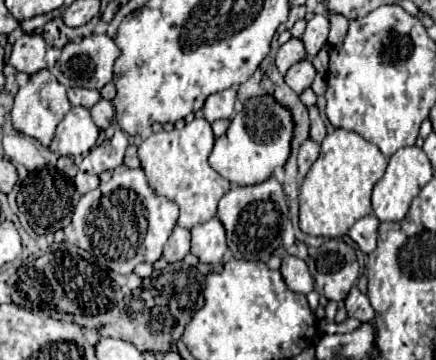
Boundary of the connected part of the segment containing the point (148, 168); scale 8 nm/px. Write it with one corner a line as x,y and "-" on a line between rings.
202,116
194,118
180,130
160,130
150,134
140,146
138,146
138,158
140,166
156,190
156,194
176,202
180,206
180,218
178,224
184,228
192,228
196,224
208,222
216,216
218,200
230,190
230,182
222,178
210,164
208,156
214,148
214,132
208,120

